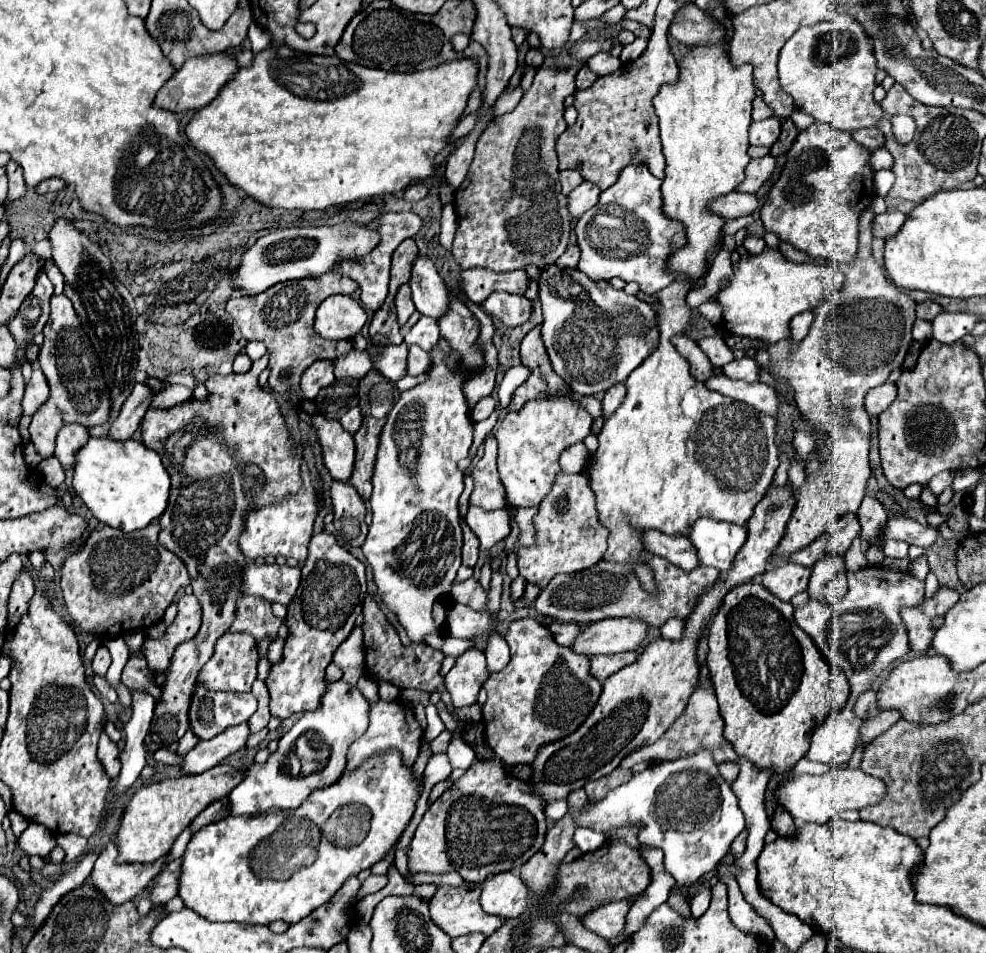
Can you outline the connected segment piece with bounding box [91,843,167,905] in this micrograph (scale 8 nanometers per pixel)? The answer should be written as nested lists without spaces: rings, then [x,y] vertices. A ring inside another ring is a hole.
[[[109,843],[99,853],[91,871],[91,883],[113,905],[123,905],[149,885],[149,881],[161,871],[161,865],[167,856],[155,863],[117,863],[117,855],[119,849],[115,843]]]

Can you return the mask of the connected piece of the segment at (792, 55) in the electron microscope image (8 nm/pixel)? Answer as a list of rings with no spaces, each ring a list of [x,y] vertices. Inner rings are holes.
[[[841,15],[837,21],[821,21],[811,27],[801,27],[793,33],[793,37],[779,51],[779,83],[785,93],[789,93],[795,101],[795,107],[809,113],[815,123],[827,123],[841,131],[857,131],[863,127],[877,127],[885,111],[875,101],[873,91],[877,87],[877,59],[873,55],[873,43],[865,33],[863,25],[849,15]]]

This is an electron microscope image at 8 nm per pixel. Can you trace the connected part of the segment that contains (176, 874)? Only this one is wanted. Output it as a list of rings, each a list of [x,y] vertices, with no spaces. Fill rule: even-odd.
[[[175,859],[165,867],[165,873],[157,877],[157,883],[151,893],[153,905],[163,905],[177,895],[177,879],[181,877],[181,861]]]

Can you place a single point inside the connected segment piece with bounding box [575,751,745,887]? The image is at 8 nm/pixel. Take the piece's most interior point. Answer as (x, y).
(684, 806)

